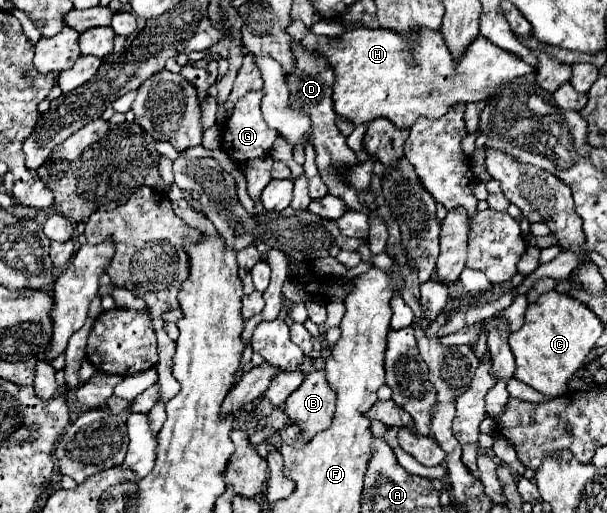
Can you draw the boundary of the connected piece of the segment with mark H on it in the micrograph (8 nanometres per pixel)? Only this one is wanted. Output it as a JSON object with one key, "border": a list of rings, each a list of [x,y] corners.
{"border":[[[360,27],[336,39],[320,37],[324,45],[314,51],[320,51],[336,73],[334,109],[354,125],[386,117],[398,129],[408,129],[422,115],[438,119],[458,101],[486,101],[500,85],[532,73],[526,61],[514,57],[514,53],[502,51],[482,35],[464,49],[458,61],[452,57],[442,33],[432,29],[398,33],[382,27]]]}

